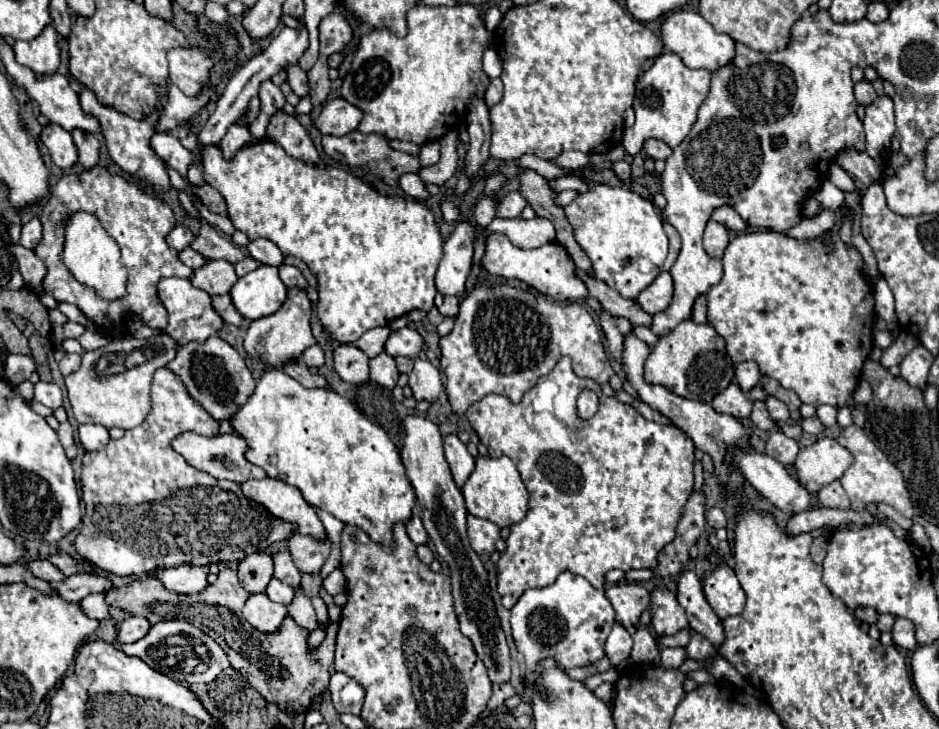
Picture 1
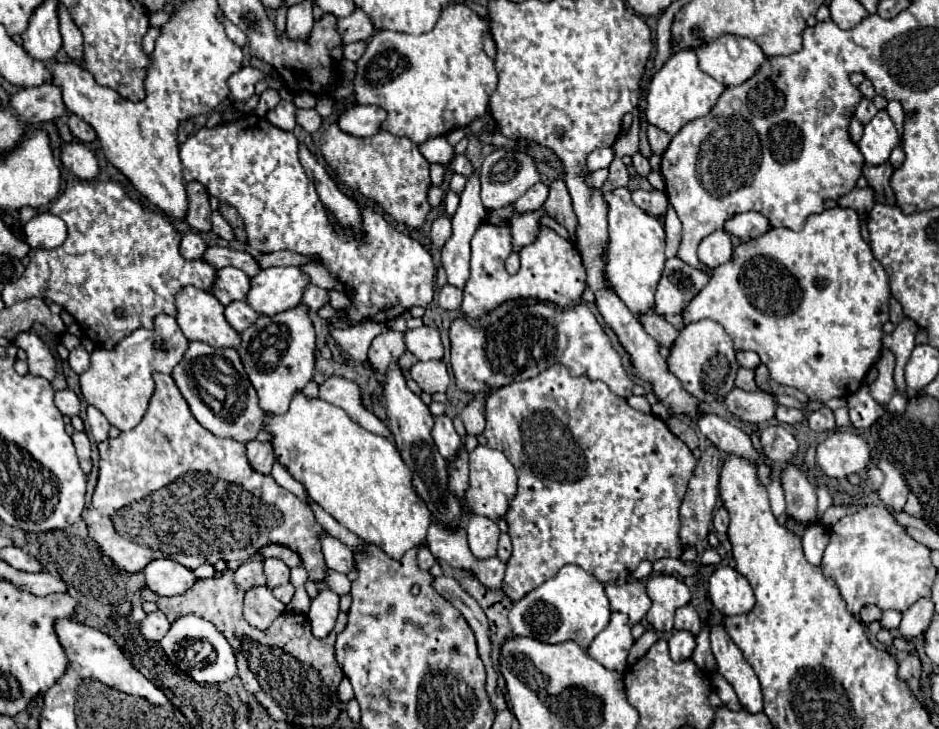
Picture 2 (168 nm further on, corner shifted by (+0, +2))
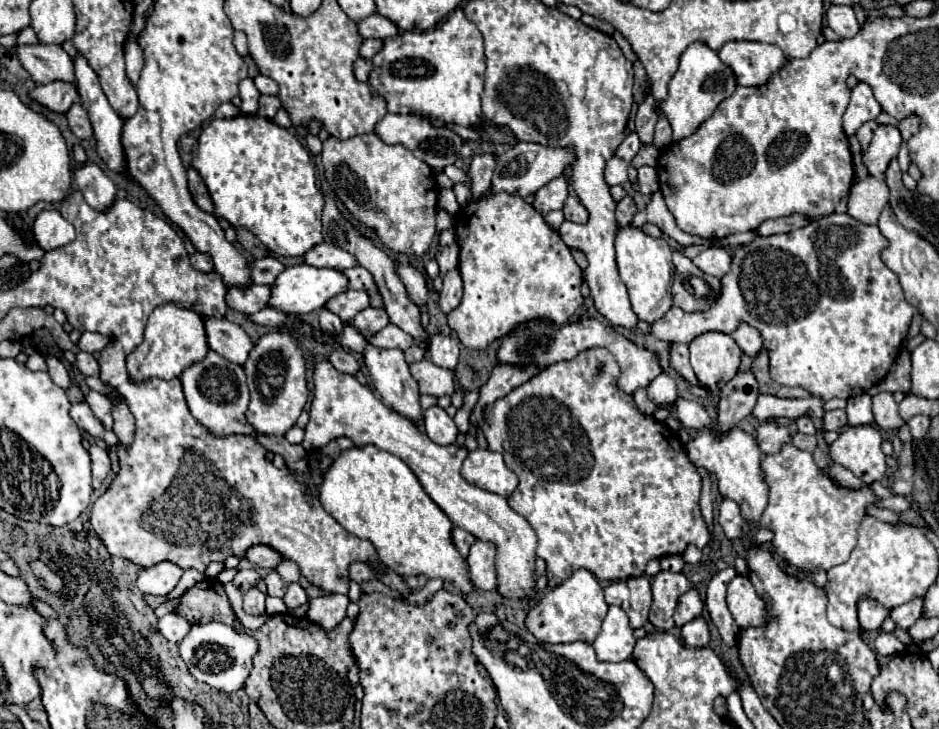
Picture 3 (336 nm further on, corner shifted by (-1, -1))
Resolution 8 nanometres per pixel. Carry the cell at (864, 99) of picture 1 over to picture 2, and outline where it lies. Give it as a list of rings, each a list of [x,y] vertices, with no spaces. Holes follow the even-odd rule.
[[[863,98],[861,100],[861,104],[857,106],[857,110],[855,110],[855,118],[859,120],[859,124],[867,124],[867,122],[871,122],[871,118],[877,114],[877,108],[875,108],[875,104],[871,102],[871,100],[867,100],[867,98]]]

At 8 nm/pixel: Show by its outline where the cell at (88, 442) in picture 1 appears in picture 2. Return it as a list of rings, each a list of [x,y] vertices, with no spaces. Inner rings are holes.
[[[87,406],[87,420],[89,420],[89,426],[91,426],[91,432],[93,432],[95,440],[103,442],[107,438],[109,428],[111,428],[107,418],[95,406]]]

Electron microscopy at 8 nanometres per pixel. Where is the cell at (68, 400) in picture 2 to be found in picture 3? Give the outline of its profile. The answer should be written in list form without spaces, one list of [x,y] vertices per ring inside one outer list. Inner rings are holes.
[[[86,401],[72,403],[72,405],[70,405],[70,417],[74,419],[74,423],[76,423],[80,429],[86,429],[90,435],[104,439],[108,445],[114,447],[114,445],[118,443],[118,437],[114,431],[106,431],[106,429],[100,425],[100,421],[96,421],[96,417],[92,415],[92,411],[90,411],[90,407],[88,407]]]

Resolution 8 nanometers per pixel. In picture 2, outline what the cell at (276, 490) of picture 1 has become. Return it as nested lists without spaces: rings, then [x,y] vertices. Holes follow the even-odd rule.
[[[325,534],[321,538],[321,544],[323,544],[323,554],[325,554],[325,560],[327,560],[327,566],[335,572],[343,572],[343,574],[349,574],[351,570],[355,570],[355,558],[353,558],[353,552],[343,546],[337,538]]]

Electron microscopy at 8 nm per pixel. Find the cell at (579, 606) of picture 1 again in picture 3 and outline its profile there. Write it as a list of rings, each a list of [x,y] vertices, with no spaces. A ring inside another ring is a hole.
[[[578,569],[570,575],[568,581],[548,591],[536,605],[528,609],[526,629],[542,643],[572,643],[584,641],[592,643],[600,633],[600,625],[608,613],[604,593],[596,577],[588,569]]]

